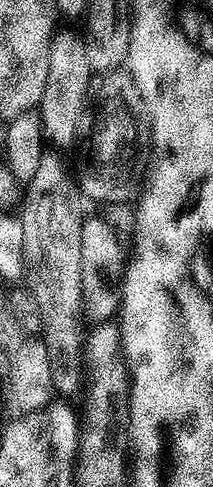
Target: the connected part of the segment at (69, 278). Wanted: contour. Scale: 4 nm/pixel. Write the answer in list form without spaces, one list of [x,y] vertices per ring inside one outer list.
[[[46,152],[42,156],[42,164],[38,164],[38,172],[34,172],[34,180],[23,187],[22,201],[18,206],[18,217],[22,224],[22,248],[27,270],[27,285],[35,293],[40,309],[40,327],[46,334],[47,356],[50,357],[50,372],[53,389],[57,393],[72,394],[81,389],[83,373],[84,343],[80,322],[82,323],[82,224],[86,217],[84,211],[86,199],[81,192],[77,179],[64,167],[58,155]]]

